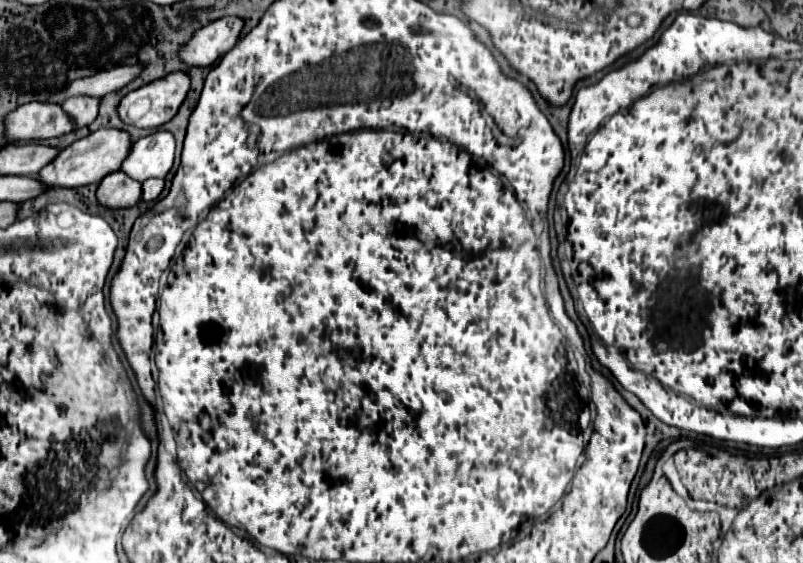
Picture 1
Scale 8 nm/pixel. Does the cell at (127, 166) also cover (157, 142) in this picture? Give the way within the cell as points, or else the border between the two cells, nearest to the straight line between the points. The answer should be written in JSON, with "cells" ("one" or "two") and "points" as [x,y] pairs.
{"cells":"one","points":[[146,155]]}

